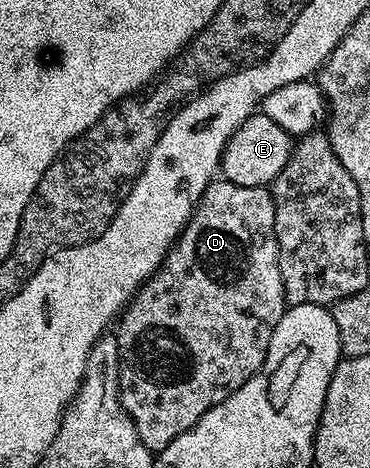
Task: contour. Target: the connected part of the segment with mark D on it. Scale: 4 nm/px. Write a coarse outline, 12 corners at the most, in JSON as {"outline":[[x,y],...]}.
{"outline":[[213,180],[118,319],[153,452],[262,368],[271,189]]}

